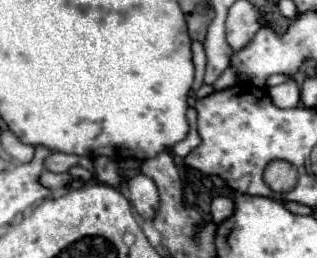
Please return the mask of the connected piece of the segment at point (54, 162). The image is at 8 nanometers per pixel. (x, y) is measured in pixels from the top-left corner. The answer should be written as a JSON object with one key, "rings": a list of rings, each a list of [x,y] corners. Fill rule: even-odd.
{"rings":[[[53,152],[45,158],[45,168],[51,172],[67,172],[71,166],[83,166],[87,170],[93,170],[93,162],[87,156],[69,156],[63,152]]]}

